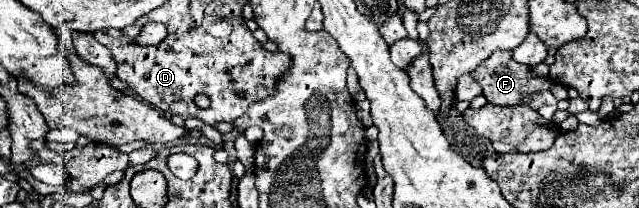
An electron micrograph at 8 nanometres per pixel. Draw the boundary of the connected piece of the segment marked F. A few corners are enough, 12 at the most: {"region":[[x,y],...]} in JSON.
{"region":[[513,51],[493,53],[471,75],[491,105],[521,105],[553,87]]}

